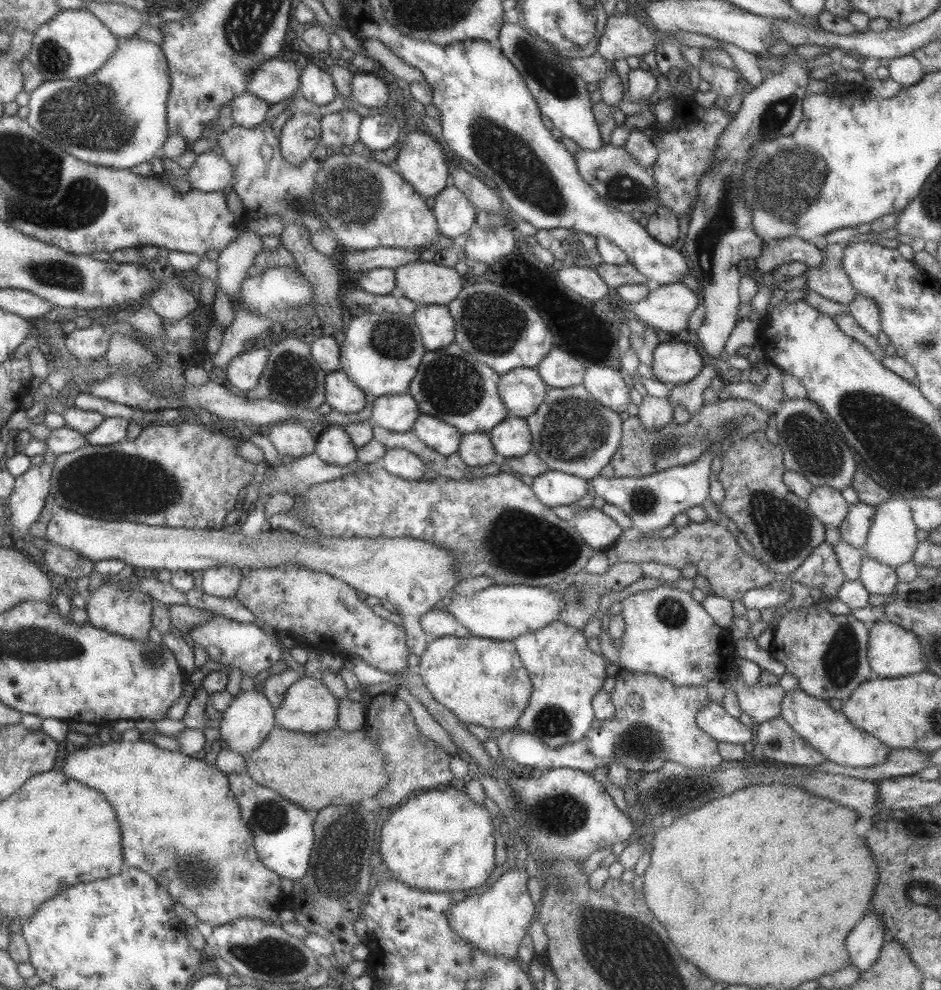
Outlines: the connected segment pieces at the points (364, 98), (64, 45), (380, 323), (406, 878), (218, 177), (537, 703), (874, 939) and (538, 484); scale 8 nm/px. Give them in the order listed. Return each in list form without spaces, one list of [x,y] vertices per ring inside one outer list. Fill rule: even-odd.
[[[355,72],[351,82],[351,98],[367,108],[382,108],[387,102],[385,82],[373,73]]]
[[[63,9],[33,32],[27,58],[44,80],[85,80],[101,68],[118,47],[118,37],[87,9]]]
[[[404,311],[366,313],[361,316],[347,317],[347,330],[345,330],[343,344],[339,345],[339,350],[339,370],[343,371],[364,395],[373,397],[407,393],[409,383],[415,376],[415,371],[426,351],[414,319],[411,314],[406,314]]]
[[[453,784],[444,787],[431,789],[428,791],[415,793],[413,798],[409,798],[401,808],[397,808],[381,826],[381,832],[379,832],[379,848],[378,855],[381,856],[382,864],[385,866],[383,868],[383,873],[390,875],[390,878],[396,878],[400,880],[403,884],[409,887],[416,888],[417,890],[428,890],[429,892],[449,892],[461,895],[469,888],[477,888],[482,885],[496,865],[493,861],[493,827],[491,825],[491,816],[485,810],[484,805],[478,805],[477,803],[471,801],[465,794],[463,789],[455,788]]]
[[[215,150],[195,156],[195,161],[186,171],[189,185],[197,191],[225,191],[230,186],[231,168]]]
[[[554,620],[535,632],[526,632],[525,635],[513,640],[513,645],[532,685],[529,702],[517,720],[517,728],[522,732],[533,734],[551,748],[583,738],[595,720],[591,700],[596,692],[603,688],[603,680],[606,677],[605,666],[609,660],[605,659],[601,652],[594,654],[589,650],[582,629],[570,627],[559,620]]]
[[[866,912],[850,933],[845,937],[844,947],[848,962],[863,974],[880,955],[881,947],[886,941],[885,925],[881,925],[878,914]]]
[[[548,470],[532,477],[531,490],[541,504],[553,509],[577,502],[586,494],[589,482],[566,472]]]

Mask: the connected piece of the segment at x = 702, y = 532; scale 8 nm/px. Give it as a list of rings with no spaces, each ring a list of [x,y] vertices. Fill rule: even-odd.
[[[713,516],[704,522],[689,521],[685,526],[677,527],[675,532],[665,538],[651,538],[636,534],[632,529],[624,530],[622,535],[604,551],[608,566],[618,562],[655,561],[677,571],[693,564],[696,574],[704,576],[709,581],[715,595],[733,600],[740,600],[747,590],[763,587],[775,579],[781,579],[759,559],[753,559],[752,555],[742,551],[735,538],[716,523]]]

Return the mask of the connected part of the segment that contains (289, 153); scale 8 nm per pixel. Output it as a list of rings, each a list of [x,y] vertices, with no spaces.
[[[294,113],[287,118],[278,135],[280,156],[287,164],[301,164],[320,140],[320,120],[315,114]]]

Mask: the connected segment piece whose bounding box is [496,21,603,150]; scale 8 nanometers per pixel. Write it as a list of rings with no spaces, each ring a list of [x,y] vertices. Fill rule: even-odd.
[[[508,21],[502,23],[496,45],[522,76],[540,113],[552,121],[554,128],[559,130],[563,137],[570,138],[581,149],[595,150],[603,145],[591,110],[589,92],[585,89],[586,84],[575,71],[570,70],[567,63],[556,57],[556,55],[563,57],[560,52],[534,32],[522,28],[518,23]]]

